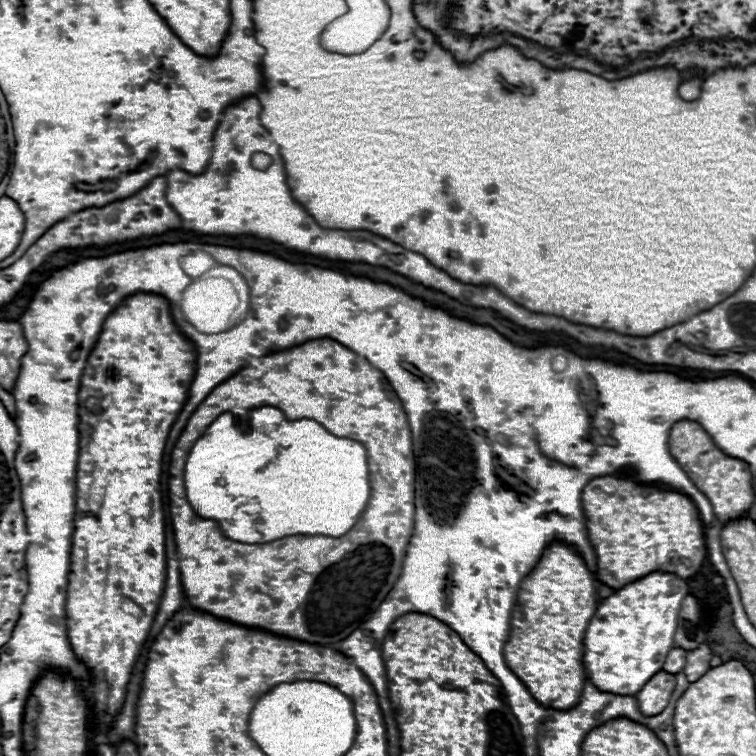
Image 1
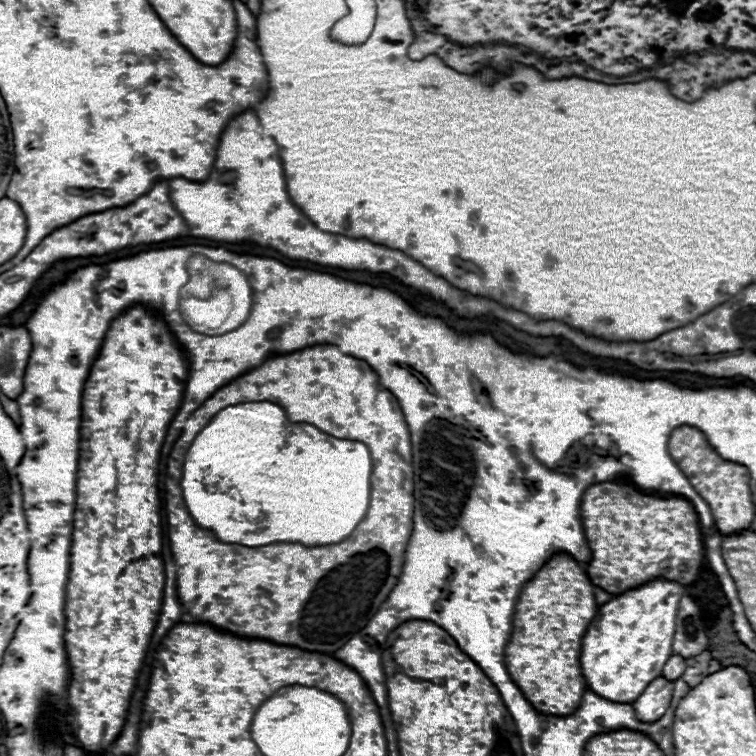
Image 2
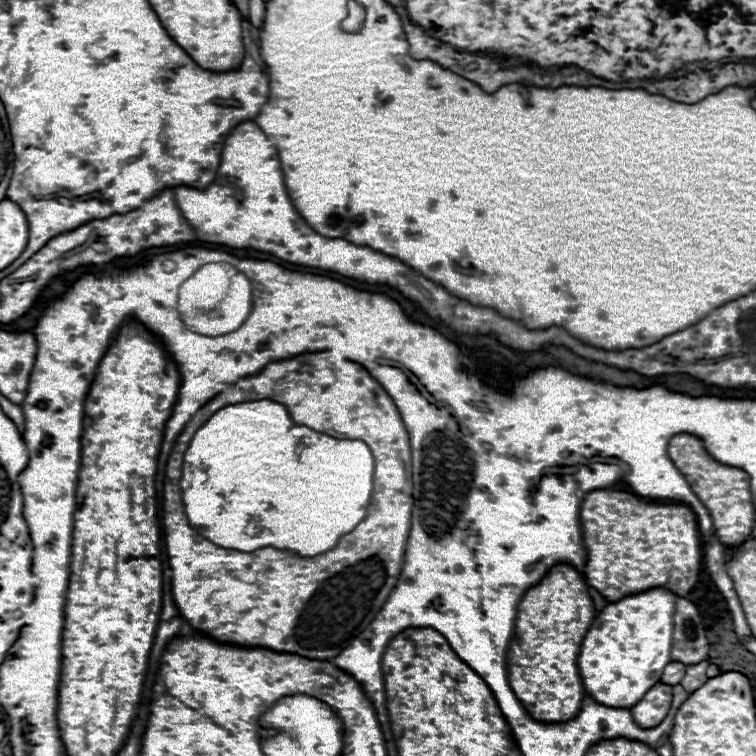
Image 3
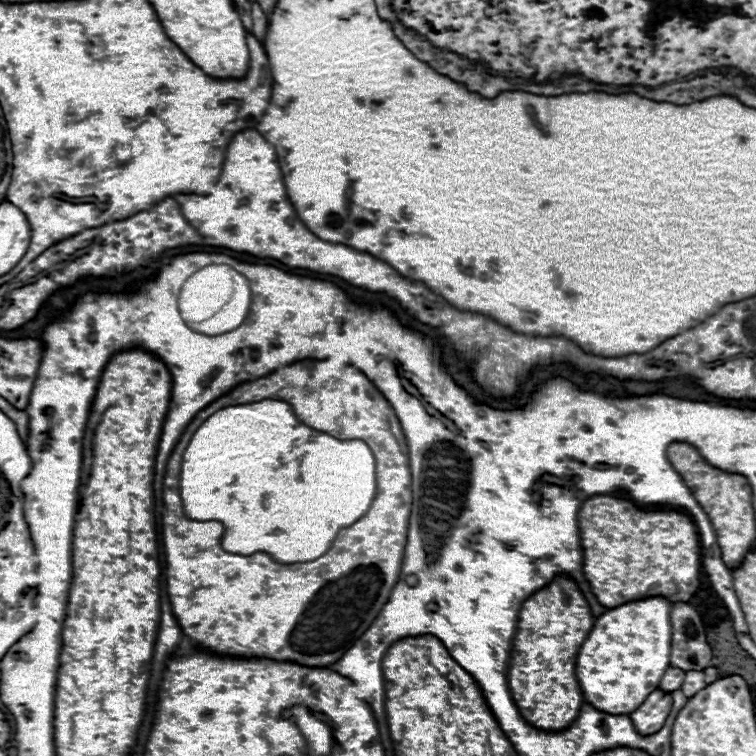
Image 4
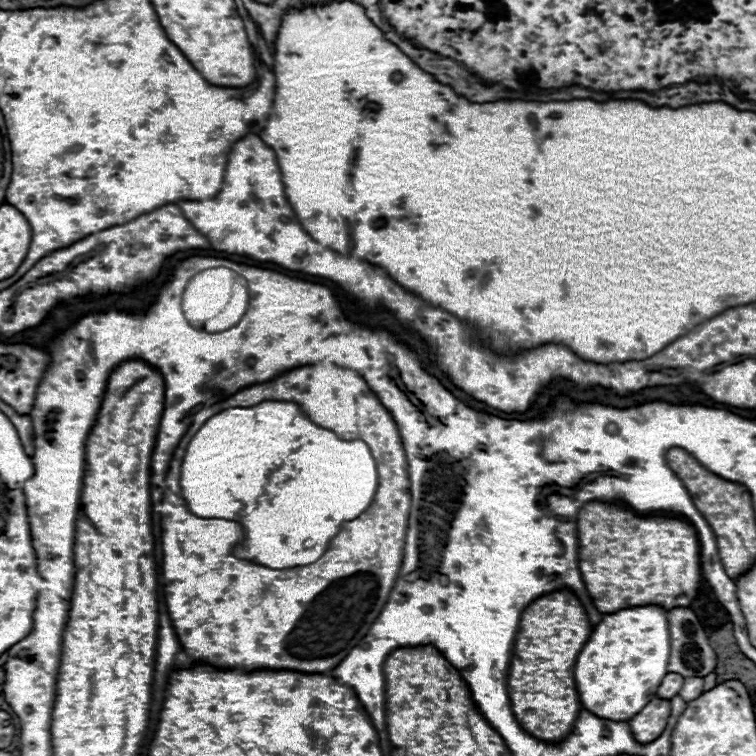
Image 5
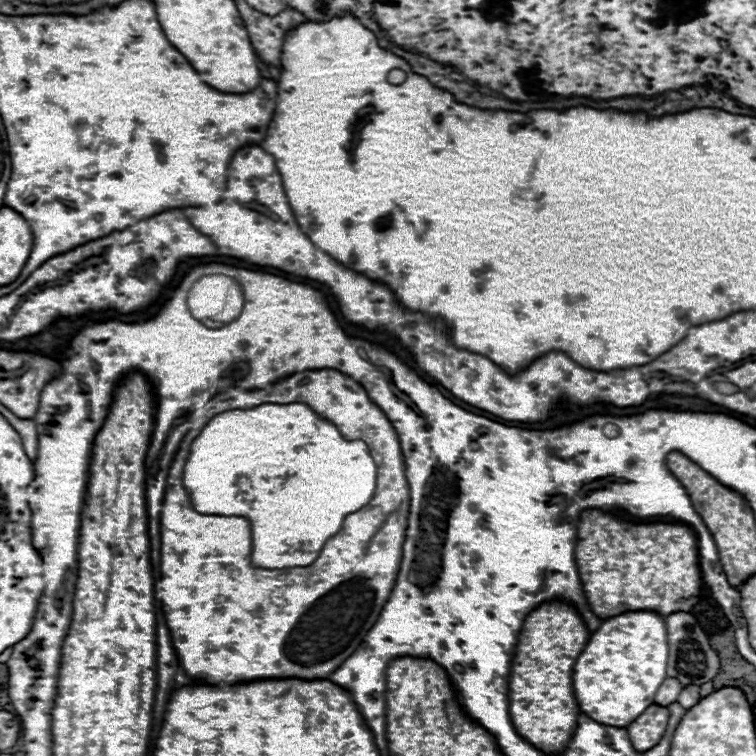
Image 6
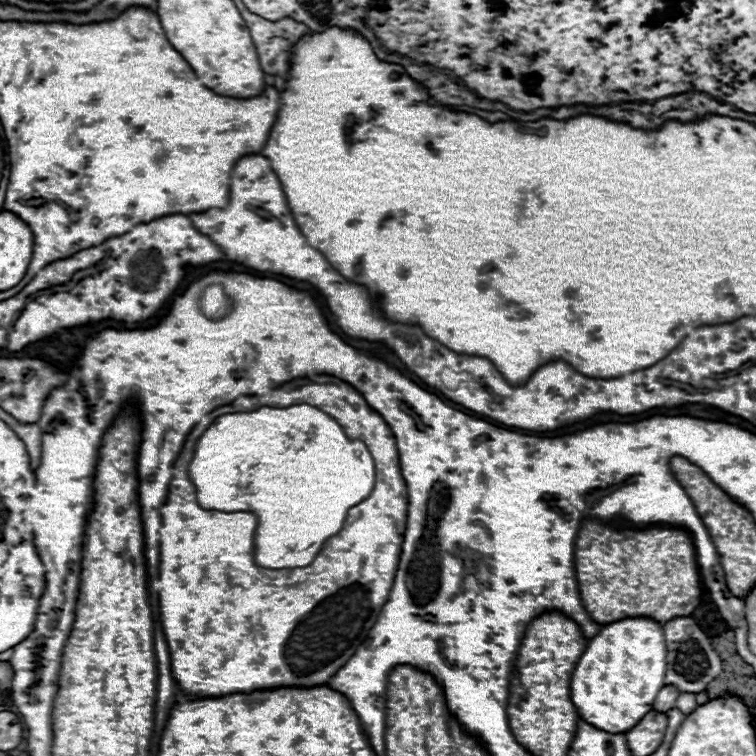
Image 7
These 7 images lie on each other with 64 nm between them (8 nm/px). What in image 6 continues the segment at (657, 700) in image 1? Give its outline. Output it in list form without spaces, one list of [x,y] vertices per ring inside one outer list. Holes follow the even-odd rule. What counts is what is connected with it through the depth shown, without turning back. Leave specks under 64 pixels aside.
[[[652,704],[652,708],[648,708],[648,712],[644,712],[644,716],[636,720],[636,724],[628,726],[630,742],[634,744],[634,748],[644,752],[656,746],[664,736],[666,722],[668,722],[668,708],[660,708],[658,704]]]

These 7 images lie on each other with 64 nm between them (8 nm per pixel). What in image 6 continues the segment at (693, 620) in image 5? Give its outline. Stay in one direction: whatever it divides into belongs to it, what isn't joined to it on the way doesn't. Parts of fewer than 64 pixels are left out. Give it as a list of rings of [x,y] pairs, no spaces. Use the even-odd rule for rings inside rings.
[[[674,612],[666,616],[666,628],[668,628],[668,676],[678,678],[682,686],[686,684],[698,684],[712,680],[720,670],[720,660],[716,652],[712,650],[706,632],[700,628],[698,620],[690,612]]]

